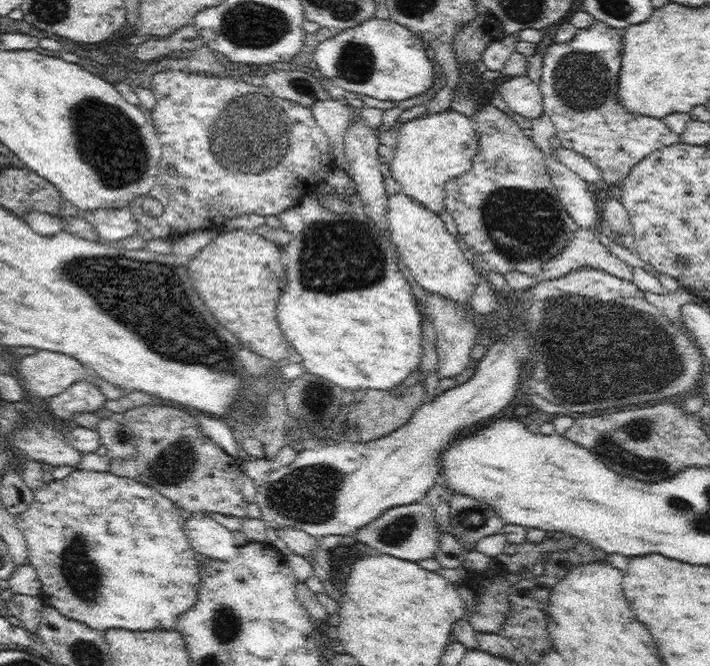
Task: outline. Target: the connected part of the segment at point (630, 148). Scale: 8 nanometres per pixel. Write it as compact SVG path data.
M596 21L588 28L578 28L572 40L549 46L543 58L539 83L539 89L543 96L544 113L552 119L562 147L575 150L594 163L600 170L600 185L604 188L611 186L617 180L626 178L632 167L647 154L681 142L680 136L674 134L664 124L663 119L626 112L617 101L616 93L623 56L621 34L621 31L610 28L600 21Z

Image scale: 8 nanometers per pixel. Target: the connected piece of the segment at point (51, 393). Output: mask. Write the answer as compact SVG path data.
M40 350L38 354L32 354L26 356L26 358L20 358L17 362L18 370L21 377L24 379L25 392L36 395L40 398L55 397L60 392L64 392L66 388L70 388L72 384L80 382L80 380L87 380L92 384L95 384L101 389L102 394L105 394L107 400L118 400L121 396L126 395L128 392L122 390L109 382L106 382L103 378L97 376L96 373L92 374L92 370L88 368L88 365L80 364L76 362L74 358L70 356L64 356L64 354L56 354L56 352L44 352Z

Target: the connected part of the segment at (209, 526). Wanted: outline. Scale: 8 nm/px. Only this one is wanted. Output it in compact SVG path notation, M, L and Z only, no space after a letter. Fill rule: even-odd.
M204 512L190 513L190 518L186 518L186 534L198 554L216 560L236 560L230 558L234 548L232 531L204 515Z

